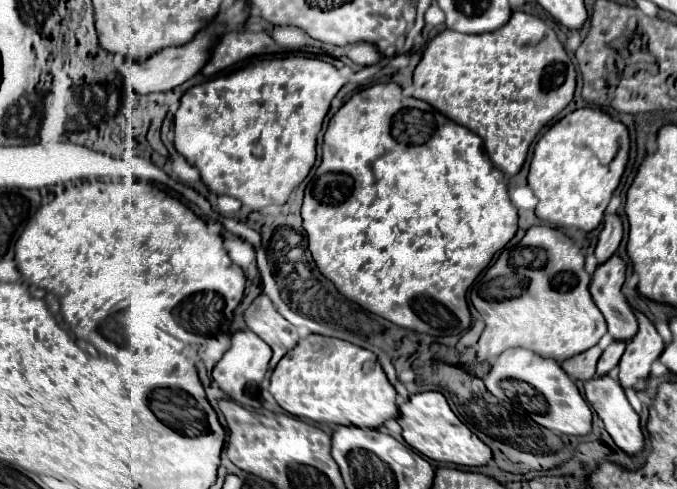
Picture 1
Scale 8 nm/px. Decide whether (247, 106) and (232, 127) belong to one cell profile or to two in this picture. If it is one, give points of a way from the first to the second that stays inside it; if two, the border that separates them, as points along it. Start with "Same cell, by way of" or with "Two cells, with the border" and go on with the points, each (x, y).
Same cell, by way of (239, 118)

